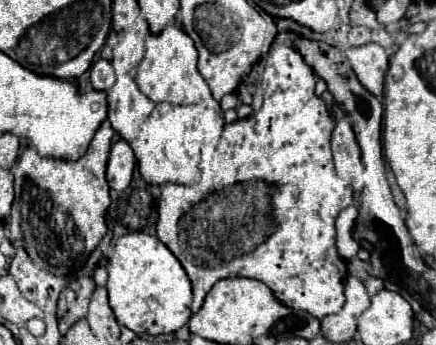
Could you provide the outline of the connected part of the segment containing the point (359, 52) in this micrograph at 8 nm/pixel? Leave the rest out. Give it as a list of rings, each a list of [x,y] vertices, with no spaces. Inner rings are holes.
[[[367,43],[363,47],[349,45],[345,49],[345,55],[347,55],[355,75],[363,83],[363,87],[373,95],[381,95],[383,87],[385,87],[385,71],[387,71],[387,63],[389,63],[387,53],[379,45]]]

